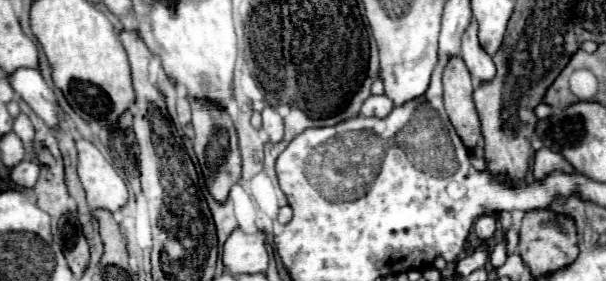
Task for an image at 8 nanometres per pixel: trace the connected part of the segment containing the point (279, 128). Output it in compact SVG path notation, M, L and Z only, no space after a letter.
M266 107L262 111L262 131L266 131L270 143L278 143L282 139L282 135L284 135L282 119L272 107Z

